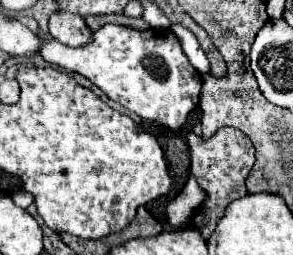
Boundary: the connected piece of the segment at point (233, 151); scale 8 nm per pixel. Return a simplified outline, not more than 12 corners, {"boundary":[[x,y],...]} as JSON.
{"boundary":[[238,129],[186,135],[208,199],[194,223],[208,239],[230,201],[246,195],[254,145]]}

